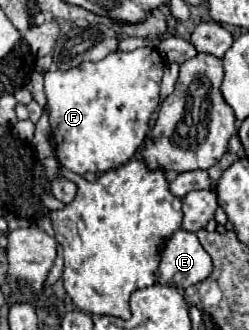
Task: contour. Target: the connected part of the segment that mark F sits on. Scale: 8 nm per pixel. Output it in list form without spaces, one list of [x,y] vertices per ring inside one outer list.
[[[155,48],[113,52],[99,62],[83,62],[67,72],[45,74],[51,134],[57,160],[75,174],[103,174],[125,164],[143,144],[149,118],[159,104],[163,58]]]

